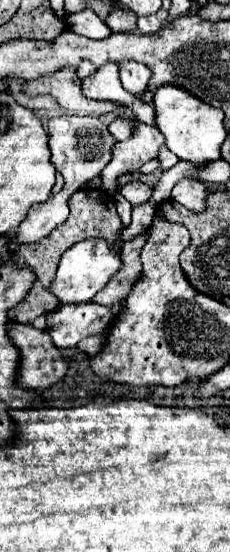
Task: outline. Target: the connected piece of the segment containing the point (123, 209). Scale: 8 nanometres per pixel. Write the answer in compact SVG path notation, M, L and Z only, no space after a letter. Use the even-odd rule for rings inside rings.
M115 195L115 203L117 203L117 213L119 213L121 221L129 225L129 221L131 221L131 205L129 205L129 201L123 199L123 195Z

